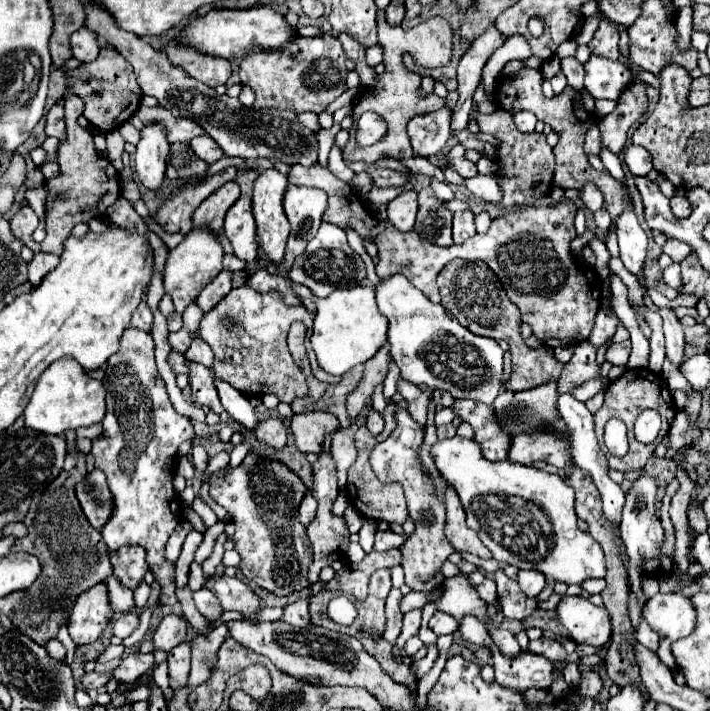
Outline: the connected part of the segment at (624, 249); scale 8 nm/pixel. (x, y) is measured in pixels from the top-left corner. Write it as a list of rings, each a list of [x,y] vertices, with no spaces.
[[[629,206],[613,224],[611,230],[619,238],[619,258],[631,274],[639,274],[647,256],[647,236],[639,226],[633,206]]]

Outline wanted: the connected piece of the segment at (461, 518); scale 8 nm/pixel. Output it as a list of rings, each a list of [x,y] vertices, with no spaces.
[[[449,488],[445,492],[445,506],[447,506],[447,524],[445,524],[445,534],[453,548],[457,552],[471,552],[481,558],[491,558],[491,552],[483,546],[483,542],[477,538],[473,530],[465,524],[465,512],[461,506],[461,500],[457,498],[457,492]]]

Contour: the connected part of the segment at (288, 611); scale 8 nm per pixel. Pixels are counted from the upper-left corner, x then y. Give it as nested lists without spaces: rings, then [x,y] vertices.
[[[299,598],[285,606],[283,620],[297,628],[305,628],[309,624],[309,598]]]

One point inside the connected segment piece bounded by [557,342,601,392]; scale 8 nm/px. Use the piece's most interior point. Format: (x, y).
(582, 367)

